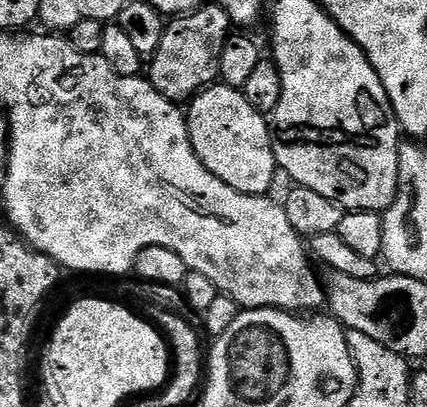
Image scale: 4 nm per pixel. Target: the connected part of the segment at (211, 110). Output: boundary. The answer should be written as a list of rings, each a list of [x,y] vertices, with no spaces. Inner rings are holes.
[[[217,83],[196,94],[186,105],[190,143],[206,171],[246,195],[263,197],[276,181],[278,166],[272,150],[270,121],[245,99],[239,89]]]

